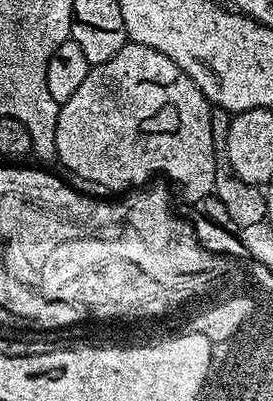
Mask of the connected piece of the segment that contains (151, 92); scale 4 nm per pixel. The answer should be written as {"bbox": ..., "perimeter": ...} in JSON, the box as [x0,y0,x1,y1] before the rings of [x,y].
{"bbox":[56,42,214,205],"perimeter":[[[127,42],[116,57],[91,67],[80,89],[72,93],[68,102],[59,106],[56,121],[57,162],[63,163],[76,178],[95,183],[106,191],[122,191],[118,193],[141,188],[153,180],[150,179],[153,175],[163,175],[191,199],[191,204],[197,205],[214,190],[211,106],[180,65],[168,61],[168,57],[156,49]]]}

